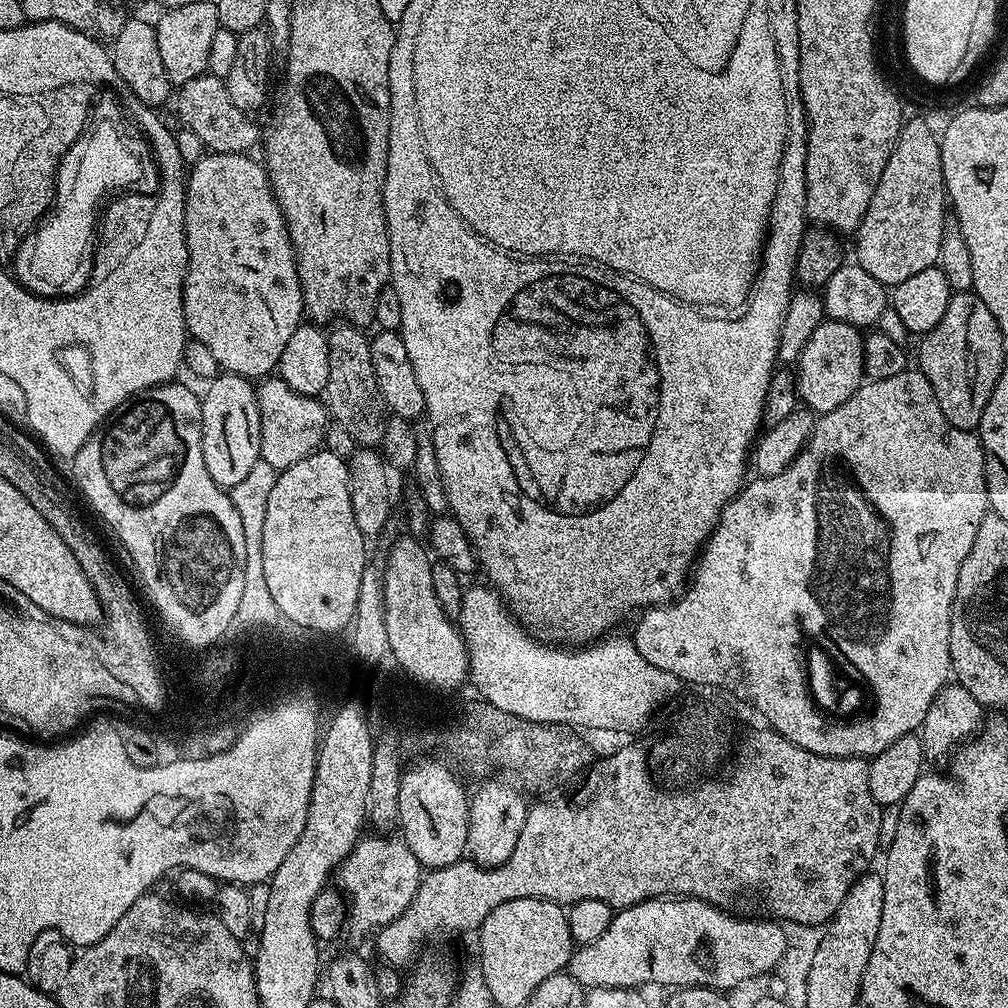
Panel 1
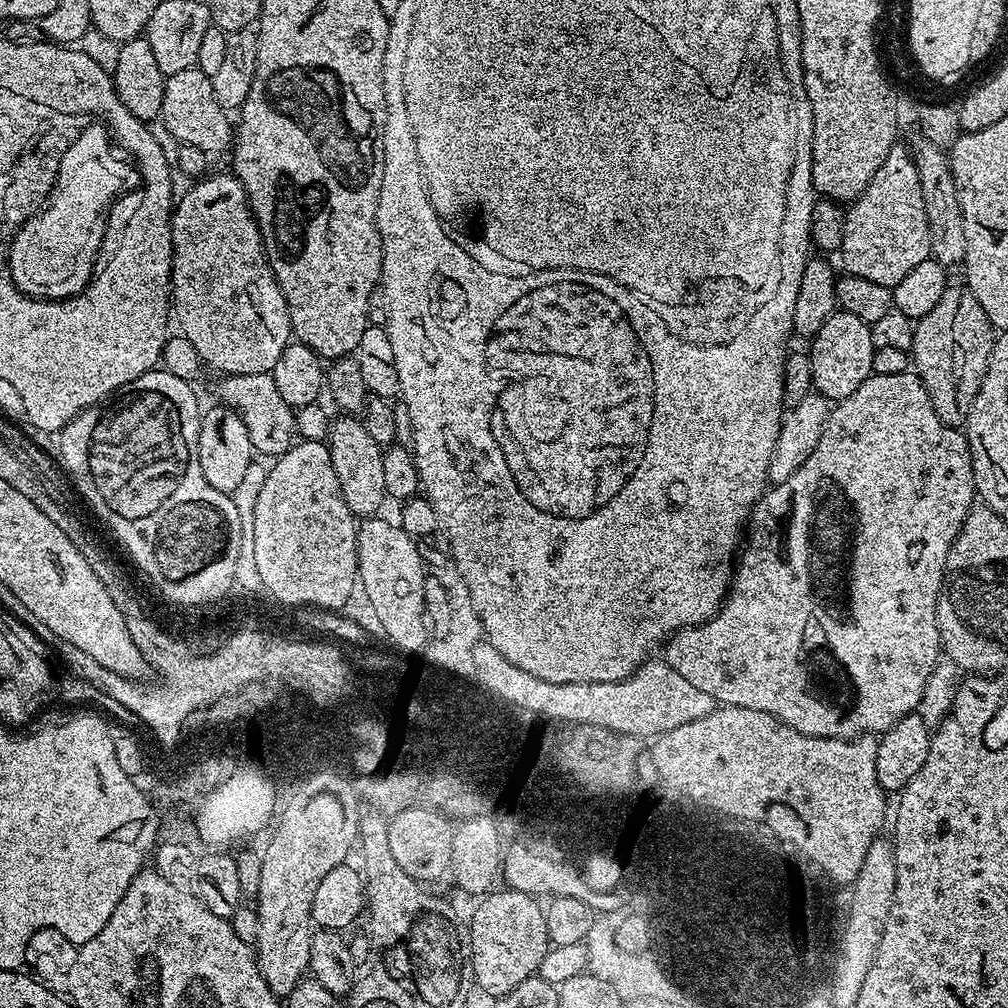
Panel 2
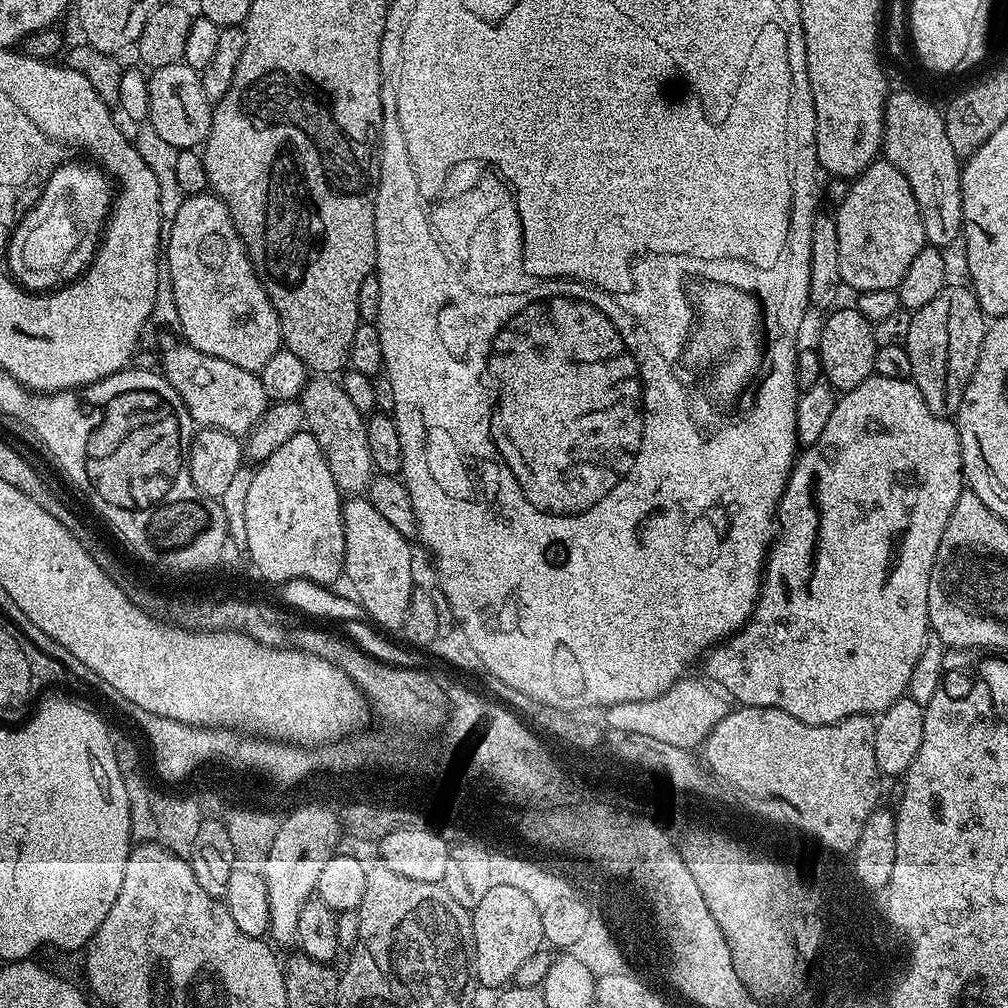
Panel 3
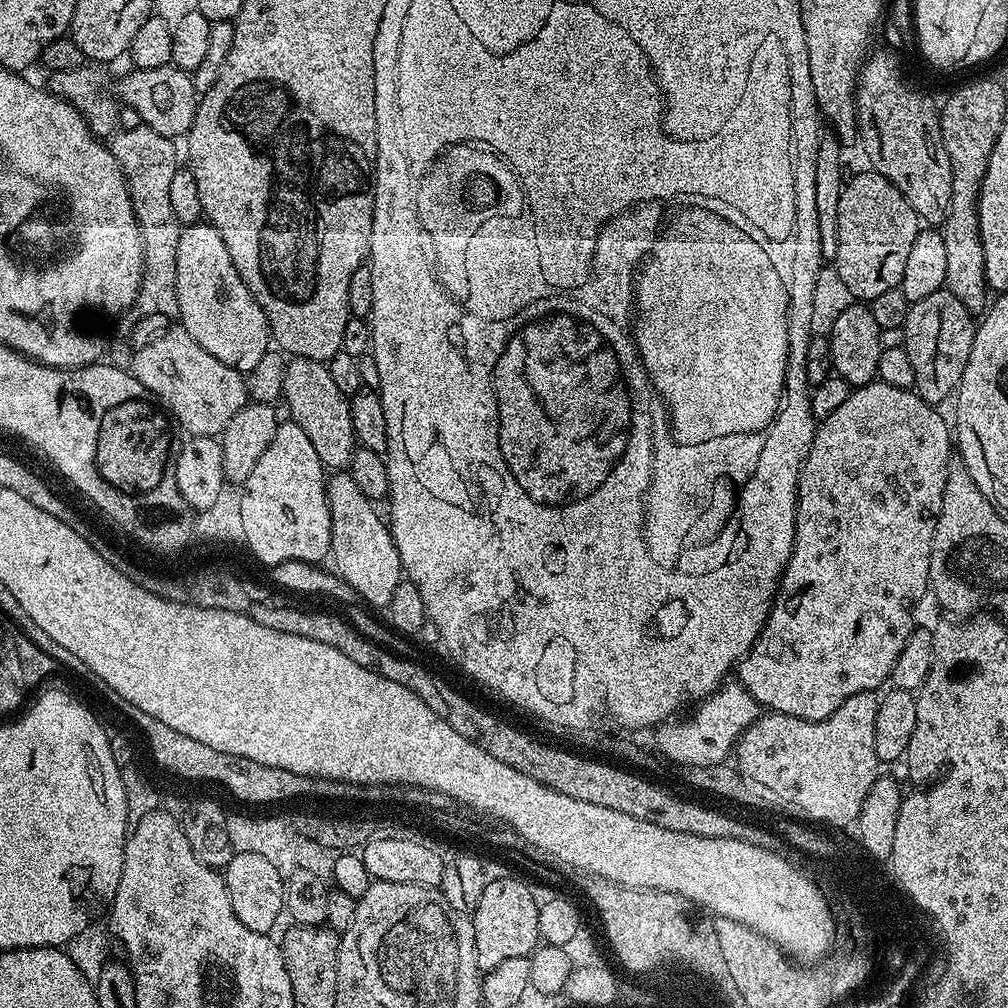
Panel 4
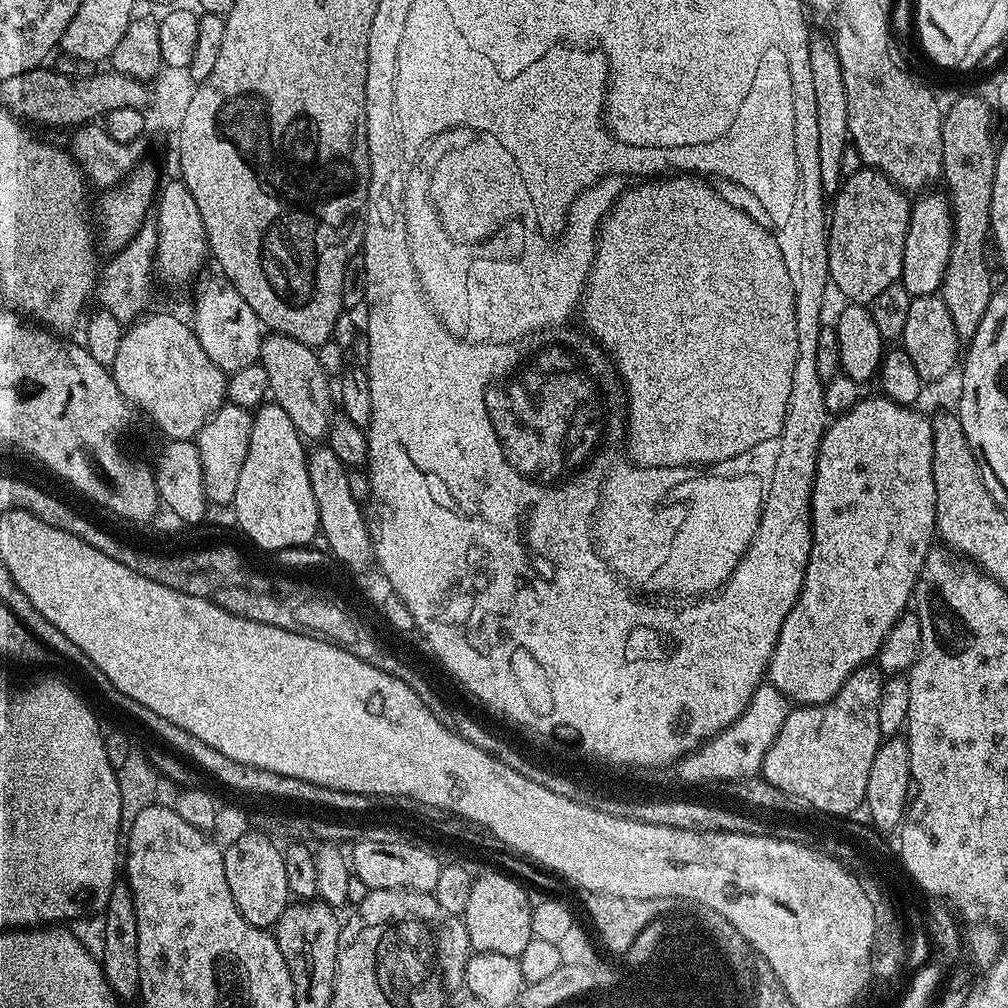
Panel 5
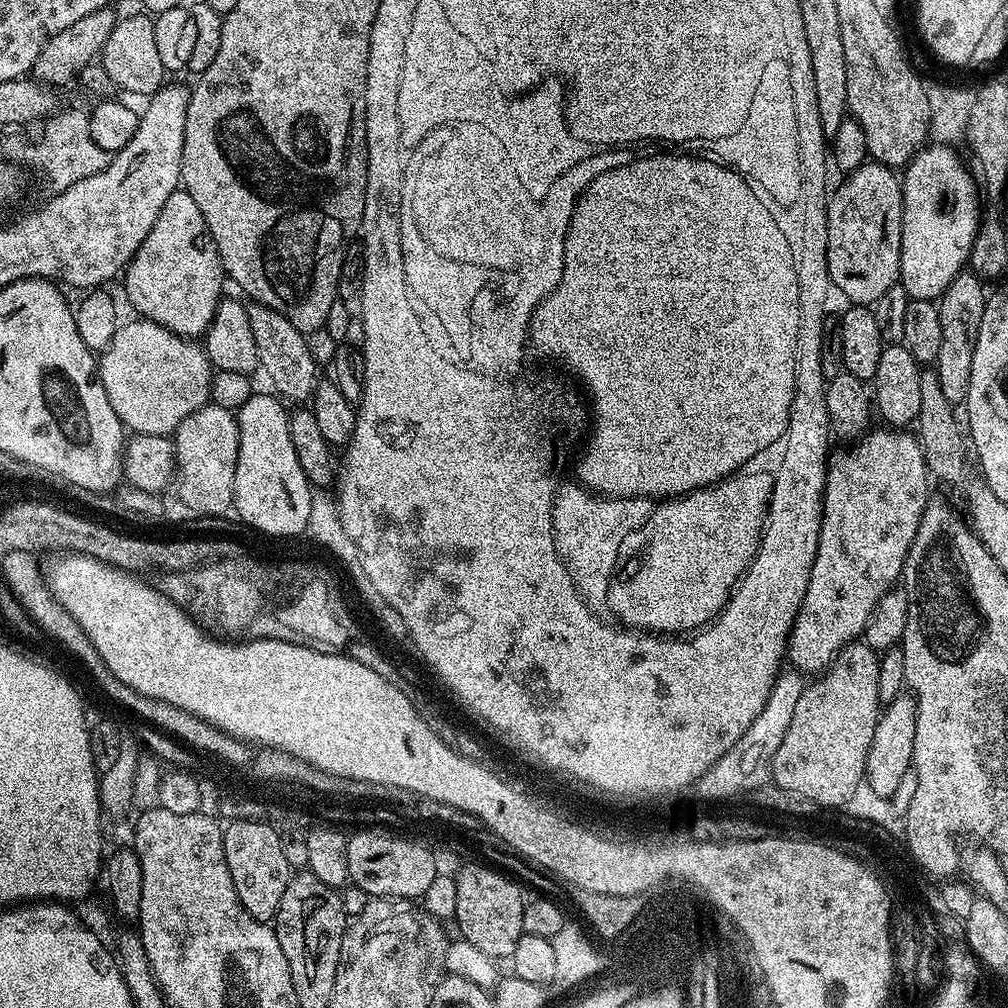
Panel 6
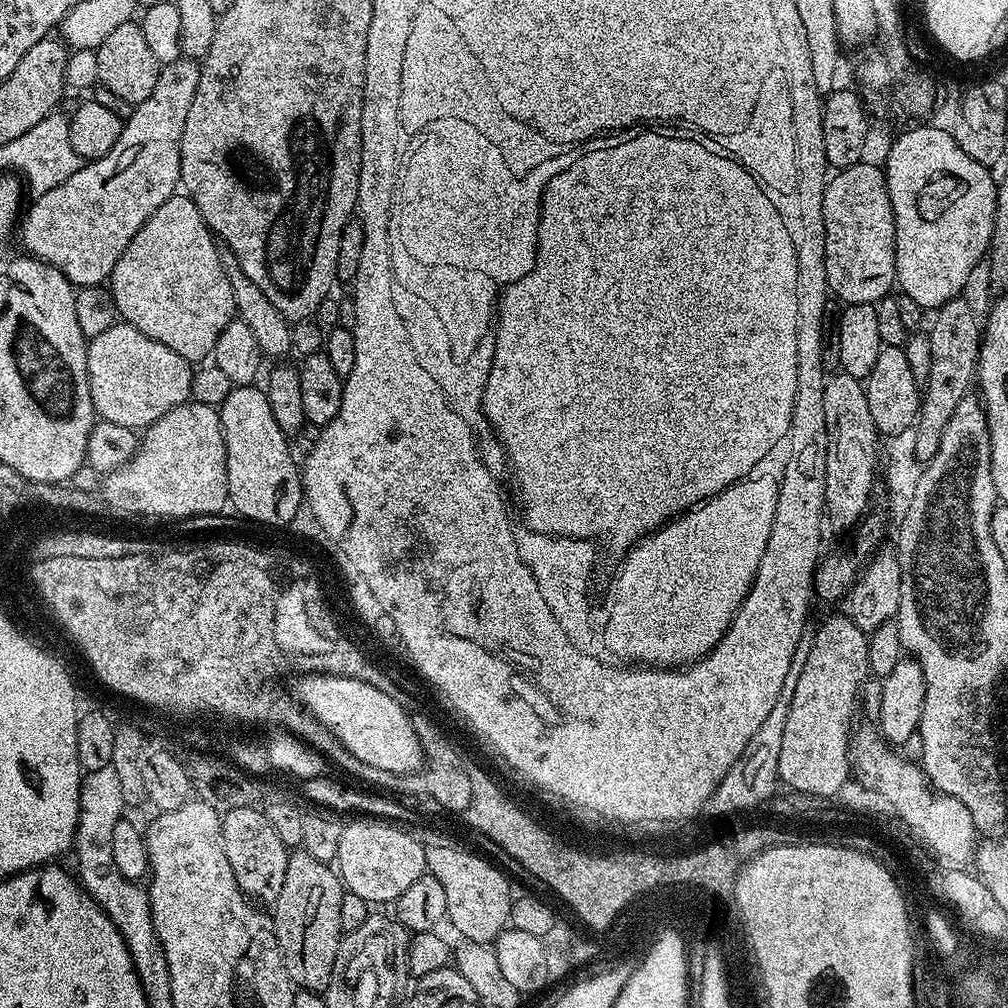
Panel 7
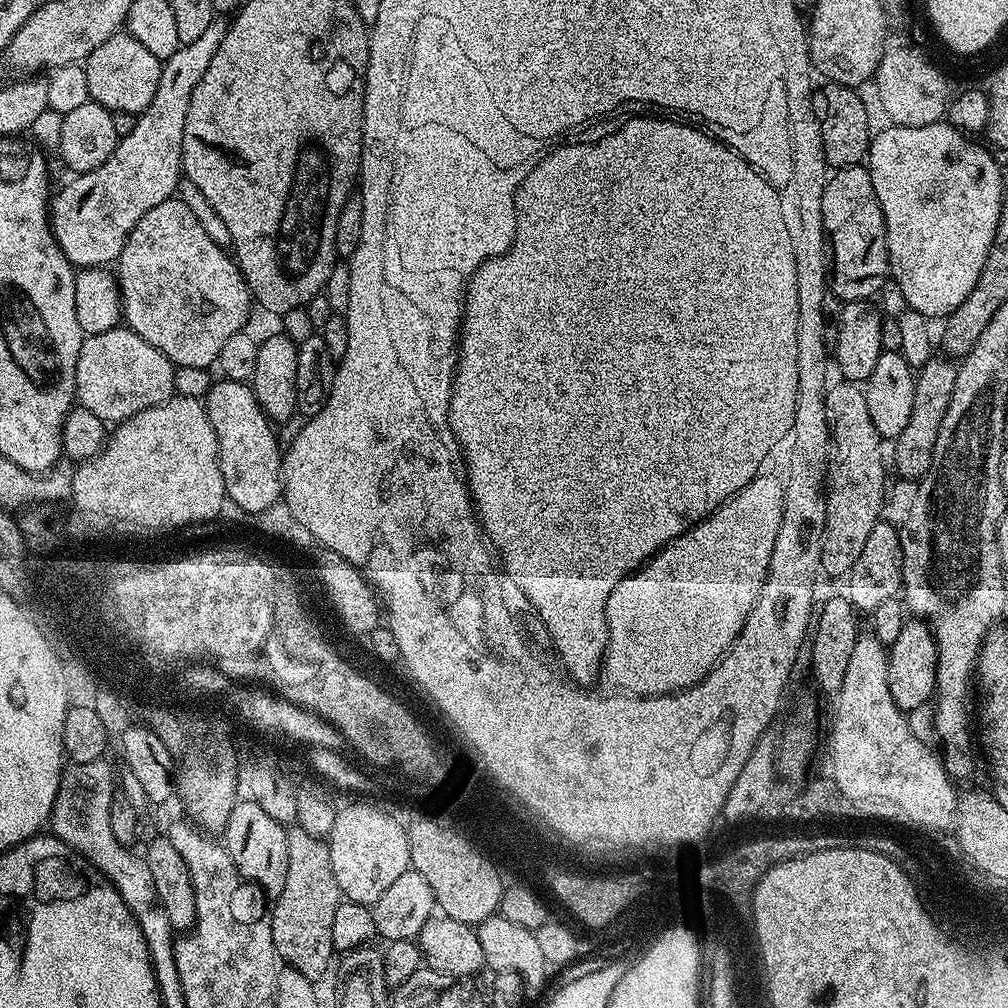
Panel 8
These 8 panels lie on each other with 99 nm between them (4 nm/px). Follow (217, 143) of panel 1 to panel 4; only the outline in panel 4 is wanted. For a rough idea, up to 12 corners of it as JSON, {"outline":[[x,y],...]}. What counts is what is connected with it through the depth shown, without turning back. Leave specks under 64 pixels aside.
{"outline":[[133,67],[114,88],[142,124],[183,137],[196,117],[192,77]]}

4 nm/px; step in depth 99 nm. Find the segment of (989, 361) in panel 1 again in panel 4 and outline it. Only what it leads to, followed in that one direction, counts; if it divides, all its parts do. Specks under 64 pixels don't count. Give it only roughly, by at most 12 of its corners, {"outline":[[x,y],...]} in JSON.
{"outline":[[945,287],[909,307],[914,391],[940,406],[960,387],[976,326]]}

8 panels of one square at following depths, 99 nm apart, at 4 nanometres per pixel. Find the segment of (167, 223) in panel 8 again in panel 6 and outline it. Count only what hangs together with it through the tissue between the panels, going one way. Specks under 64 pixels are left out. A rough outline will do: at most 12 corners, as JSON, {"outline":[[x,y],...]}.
{"outline":[[178,190],[124,269],[137,317],[207,333],[226,277]]}

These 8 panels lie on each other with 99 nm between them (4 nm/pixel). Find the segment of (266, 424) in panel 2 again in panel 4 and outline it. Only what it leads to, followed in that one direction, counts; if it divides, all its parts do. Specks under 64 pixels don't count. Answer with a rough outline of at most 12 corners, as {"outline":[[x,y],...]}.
{"outline":[[179,326],[135,349],[133,376],[189,437],[249,403],[245,373]]}

